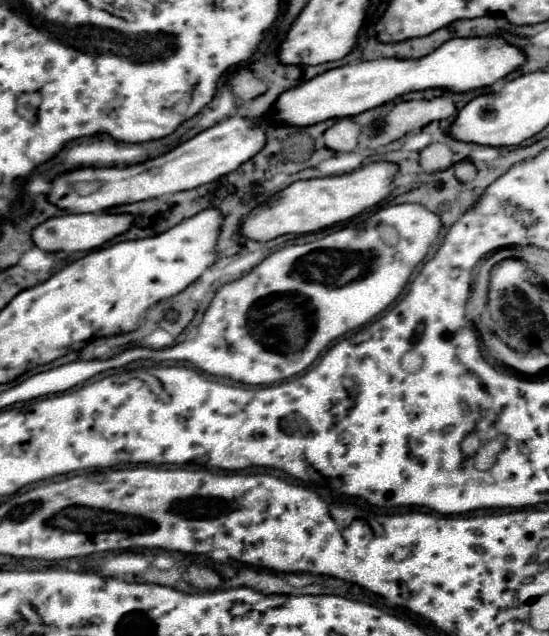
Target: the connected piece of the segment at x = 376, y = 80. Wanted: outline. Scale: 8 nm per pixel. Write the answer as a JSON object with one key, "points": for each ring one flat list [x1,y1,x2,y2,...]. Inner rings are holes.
{"points":[[502,36,452,38,422,58,380,58,328,70,300,84,300,88,292,88,280,94,276,102,276,120,290,126,312,126,328,118,362,114,370,108,392,102,408,92,442,88,462,94,496,84,510,72,516,72,524,62,524,50,508,44]]}

